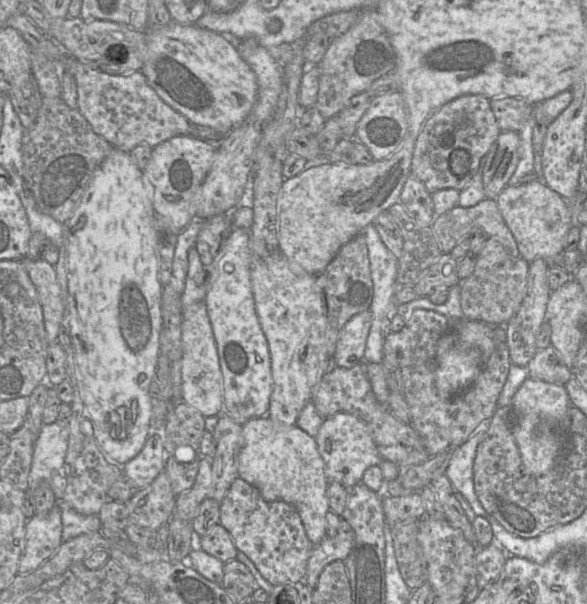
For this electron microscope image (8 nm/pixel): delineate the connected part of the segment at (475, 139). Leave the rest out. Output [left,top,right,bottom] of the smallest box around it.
[411,94,500,194]

